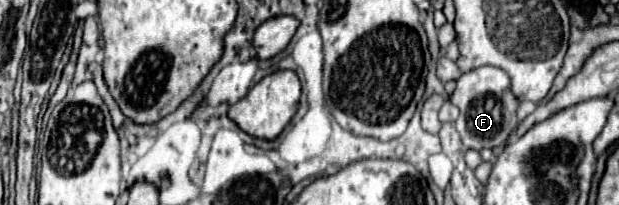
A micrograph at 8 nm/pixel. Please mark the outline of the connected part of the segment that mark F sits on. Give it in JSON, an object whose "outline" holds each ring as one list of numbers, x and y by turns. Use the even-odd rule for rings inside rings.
{"outline":[[479,67,459,77,457,87,449,101,459,107,461,115,455,121,455,129,467,149,481,151,483,147,499,147,507,141,511,131,515,129,515,111,517,111,517,99,509,89,509,77,499,67]]}

